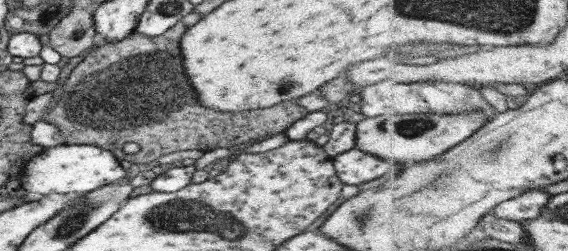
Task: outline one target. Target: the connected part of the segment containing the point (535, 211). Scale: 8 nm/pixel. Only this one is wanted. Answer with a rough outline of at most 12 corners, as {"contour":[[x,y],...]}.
{"contour":[[543,189],[507,200],[494,210],[522,224],[539,219],[551,203]]}

